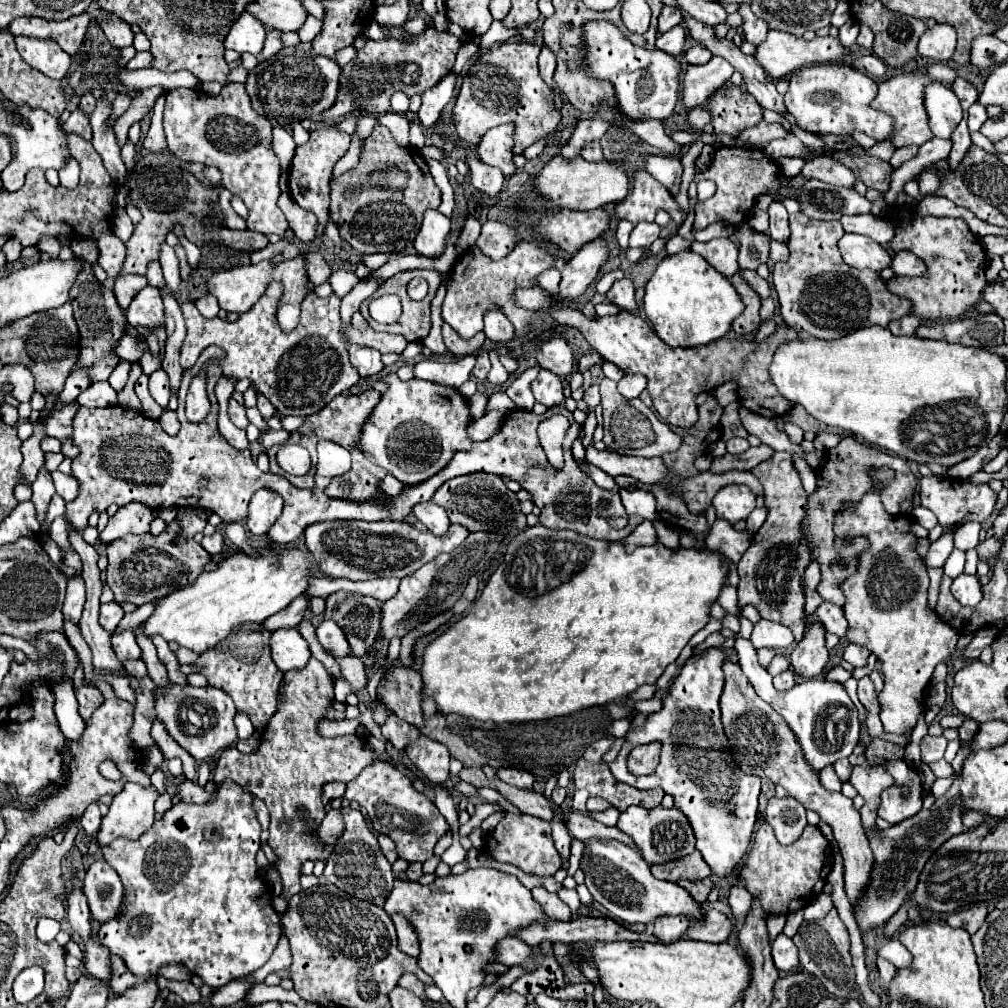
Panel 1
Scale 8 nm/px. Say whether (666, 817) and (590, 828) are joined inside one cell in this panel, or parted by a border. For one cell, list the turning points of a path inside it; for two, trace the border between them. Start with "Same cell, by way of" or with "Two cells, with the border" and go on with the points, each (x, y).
Two cells, with the border (616, 827), (622, 830), (623, 833), (629, 834), (634, 839), (635, 845), (639, 849)

